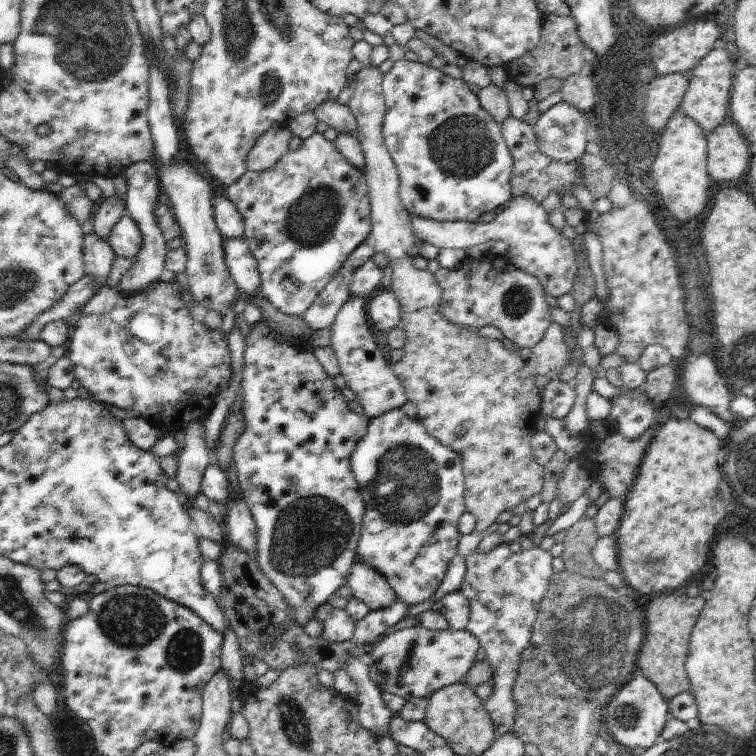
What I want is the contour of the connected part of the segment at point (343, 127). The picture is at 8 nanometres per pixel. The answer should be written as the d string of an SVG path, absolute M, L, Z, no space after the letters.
M327 100L313 110L319 122L325 122L329 128L335 128L339 134L355 134L357 138L357 118L351 114L349 106L339 104L337 100Z

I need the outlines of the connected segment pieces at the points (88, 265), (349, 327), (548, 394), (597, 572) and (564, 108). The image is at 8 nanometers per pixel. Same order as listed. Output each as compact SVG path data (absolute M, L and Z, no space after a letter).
M93 232L83 236L83 270L85 276L93 276L93 282L97 284L97 292L107 284L113 260L115 260L115 252L105 240L97 238Z
M349 296L347 302L335 314L331 324L331 348L339 362L339 374L345 378L345 386L355 392L357 402L363 408L363 414L371 420L381 416L383 412L397 410L407 402L407 394L391 370L391 364L383 358L381 350L377 348L373 334L367 332L367 296Z
M551 380L541 392L539 392L539 416L551 416L561 420L565 414L571 412L575 400L575 388L573 384L563 384L559 380Z
M585 514L581 516L581 520L577 520L577 524L573 524L567 530L567 536L563 540L563 562L565 562L565 570L571 574L581 574L585 578L595 578L601 580L603 578L603 568L599 568L593 558L591 558L591 550L597 542L599 534L595 530L595 518L587 518Z
M567 102L553 104L533 126L539 152L559 164L581 162L587 146L587 114Z

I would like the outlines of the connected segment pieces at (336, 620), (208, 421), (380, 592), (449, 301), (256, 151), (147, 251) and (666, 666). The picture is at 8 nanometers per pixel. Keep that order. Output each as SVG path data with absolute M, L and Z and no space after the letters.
M327 602L321 604L313 616L323 624L323 638L329 642L349 642L355 634L355 620L347 614L347 610L331 608Z
M231 330L231 334L229 334L227 342L229 342L229 350L231 350L231 352L229 352L229 356L231 356L231 378L229 378L227 386L217 394L213 408L211 408L211 410L207 412L207 416L205 416L207 448L209 448L211 458L209 458L209 466L205 468L203 478L201 478L201 494L203 494L203 496L207 496L209 500L215 500L215 502L225 504L225 506L229 506L231 490L229 490L227 476L225 476L225 472L219 468L217 458L213 456L213 452L215 452L215 448L217 448L217 442L219 442L219 436L221 436L221 430L223 430L223 426L225 426L227 416L229 416L229 412L233 412L233 410L235 410L235 406L237 406L237 402L239 402L239 396L241 396L241 394L239 394L239 388L241 388L241 382L243 382L243 352L245 352L245 346L247 346L247 344L245 344L245 338L239 334L239 330Z
M355 558L355 564L351 566L345 586L349 586L353 592L353 598L359 602L365 602L371 612L389 608L397 600L389 582L371 566L357 562L357 558Z
M467 258L461 262L461 268L441 268L433 276L437 286L441 286L441 316L461 328L477 332L481 326L491 324L503 332L503 338L517 344L519 350L533 350L553 322L549 306L545 304L545 290L541 282L525 270L515 266L509 268L505 258L481 258L479 262Z
M273 126L261 138L257 138L255 146L247 154L247 172L263 172L273 166L287 150L289 140L293 138L287 126Z
M151 160L147 162L137 162L133 164L129 170L125 170L123 174L127 178L127 196L125 196L125 214L129 214L141 234L143 234L143 242L141 242L141 250L137 252L137 256L133 258L133 266L123 274L121 282L117 284L115 290L119 290L123 296L133 296L133 294L141 294L143 290L147 290L149 286L153 286L153 282L159 282L165 278L165 256L169 250L165 250L165 238L163 232L155 220L155 208L157 208L157 196L161 194L159 188L159 176L157 176L157 168L151 164Z
M661 592L661 596L655 596L645 608L645 638L635 660L635 670L639 670L647 680L651 680L665 700L671 700L691 688L691 682L685 672L685 658L689 652L691 630L703 606L705 600L701 596L689 598L685 594L677 596L673 592Z

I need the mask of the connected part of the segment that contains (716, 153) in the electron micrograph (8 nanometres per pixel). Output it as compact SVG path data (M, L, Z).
M731 120L721 122L707 134L707 174L717 182L737 180L749 170L753 148Z

